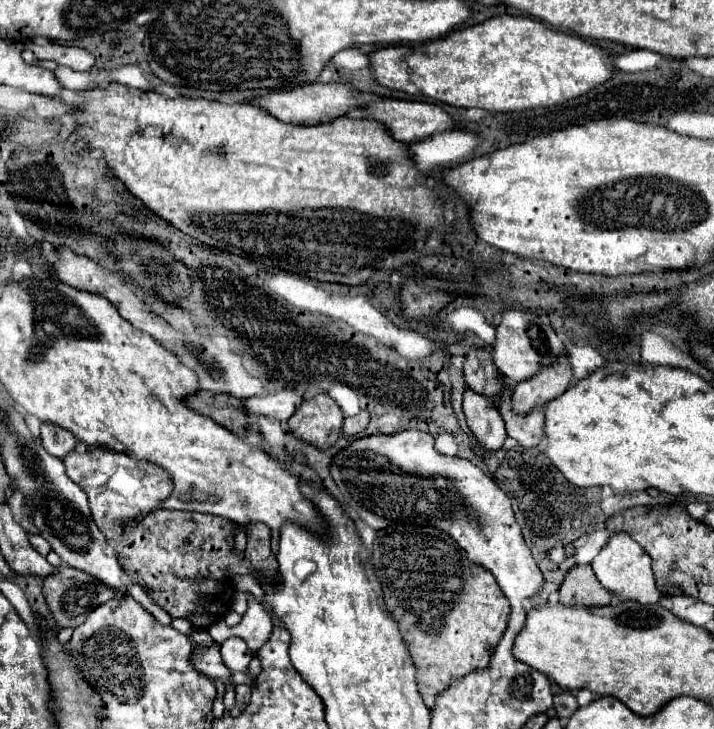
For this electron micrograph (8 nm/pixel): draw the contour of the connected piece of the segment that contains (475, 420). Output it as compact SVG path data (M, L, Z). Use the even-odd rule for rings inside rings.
M467 389L463 397L465 397L463 411L467 417L467 425L477 437L477 445L489 453L503 449L507 431L501 413L489 405L487 397L477 395L471 389Z

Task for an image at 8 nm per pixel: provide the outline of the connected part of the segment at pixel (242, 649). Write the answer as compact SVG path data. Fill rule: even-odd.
M229 637L223 645L221 645L221 657L223 657L223 663L231 669L231 671L243 671L247 673L247 667L249 667L249 661L251 657L247 657L247 645L243 639L239 637Z

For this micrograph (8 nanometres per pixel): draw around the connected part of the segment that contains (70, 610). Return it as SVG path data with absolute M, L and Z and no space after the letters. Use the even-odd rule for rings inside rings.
M63 567L55 575L45 577L43 595L45 595L51 617L55 619L57 627L79 627L87 619L91 609L113 599L111 591L107 591L107 587L103 587L103 583L99 583L97 579L91 579L91 575L87 575L83 571L75 571L71 567Z

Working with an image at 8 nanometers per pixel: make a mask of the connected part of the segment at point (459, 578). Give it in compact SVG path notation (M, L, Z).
M409 529L379 531L373 545L375 575L383 587L385 605L399 623L403 641L411 653L417 669L417 687L429 709L435 707L435 697L449 689L455 679L463 679L471 671L489 667L491 653L495 651L503 631L507 629L511 605L499 589L495 577L483 567L471 563L465 551L443 531L431 529Z

